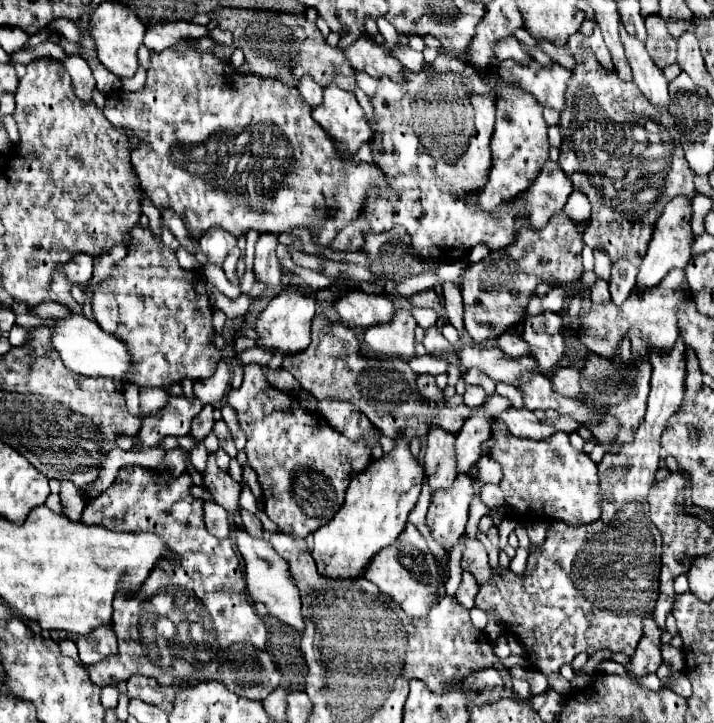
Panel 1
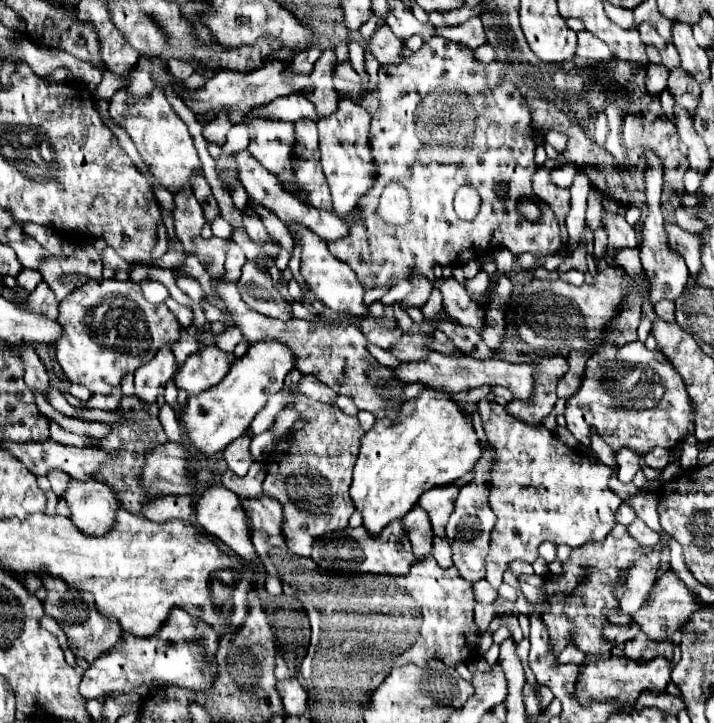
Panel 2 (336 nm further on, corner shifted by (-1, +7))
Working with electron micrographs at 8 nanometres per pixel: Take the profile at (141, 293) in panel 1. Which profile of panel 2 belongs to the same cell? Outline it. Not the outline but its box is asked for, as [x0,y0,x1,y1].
[55,279,181,395]

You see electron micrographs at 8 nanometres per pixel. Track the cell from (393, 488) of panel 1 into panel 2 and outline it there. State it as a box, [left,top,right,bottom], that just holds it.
[351,389,481,535]

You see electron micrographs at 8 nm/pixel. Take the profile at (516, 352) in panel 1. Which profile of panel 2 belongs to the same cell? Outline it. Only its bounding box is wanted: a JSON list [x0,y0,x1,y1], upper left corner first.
[439,277,483,331]

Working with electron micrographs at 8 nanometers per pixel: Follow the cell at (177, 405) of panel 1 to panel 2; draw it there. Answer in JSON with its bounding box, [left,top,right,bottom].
[175,345,233,395]

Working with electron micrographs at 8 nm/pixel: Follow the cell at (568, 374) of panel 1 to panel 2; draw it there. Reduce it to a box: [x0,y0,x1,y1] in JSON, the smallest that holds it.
[393,353,531,399]

